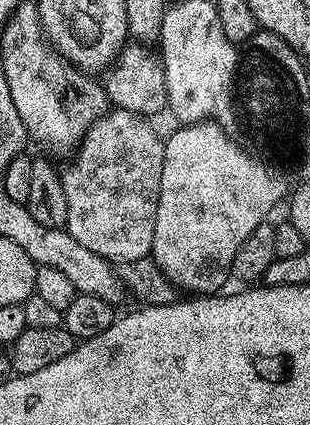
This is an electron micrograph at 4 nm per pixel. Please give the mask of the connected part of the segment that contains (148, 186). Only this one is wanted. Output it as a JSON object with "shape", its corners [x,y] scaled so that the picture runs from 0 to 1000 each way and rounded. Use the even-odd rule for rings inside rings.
{"shape":[[[397,256],[345,264],[281,308],[232,388],[203,400],[200,428],[219,475],[213,541],[284,588],[368,619],[435,614],[487,598],[500,560],[503,494],[513,487],[516,419],[526,409],[526,325],[455,268]]]}

